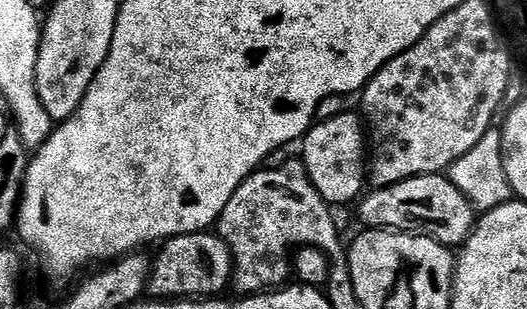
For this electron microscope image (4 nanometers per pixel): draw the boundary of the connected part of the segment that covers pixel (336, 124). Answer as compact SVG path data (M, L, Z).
M344 110L337 118L312 123L307 130L307 135L301 141L301 147L303 147L301 159L307 167L309 178L315 189L321 194L321 198L332 206L347 204L350 200L358 201L365 192L365 181L369 176L369 140L365 135L364 121L356 113L355 116L351 110Z

